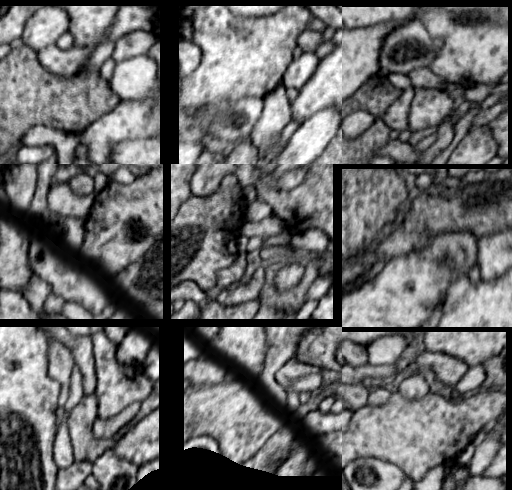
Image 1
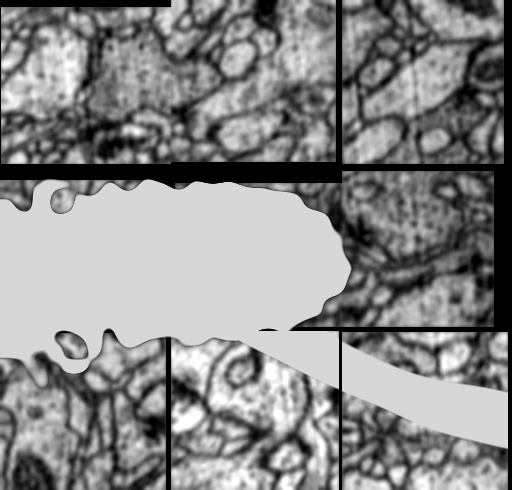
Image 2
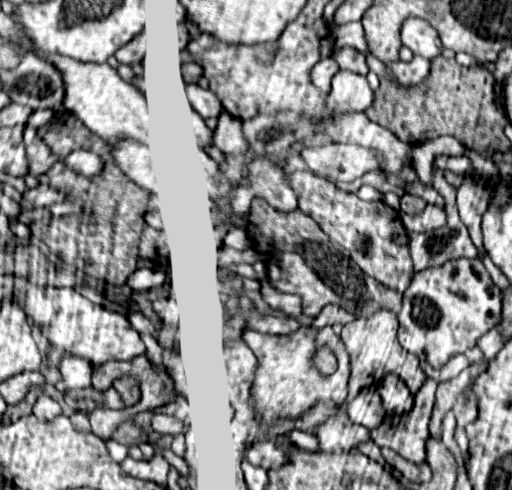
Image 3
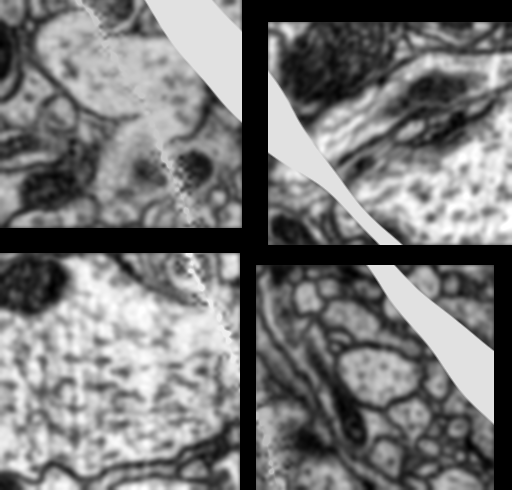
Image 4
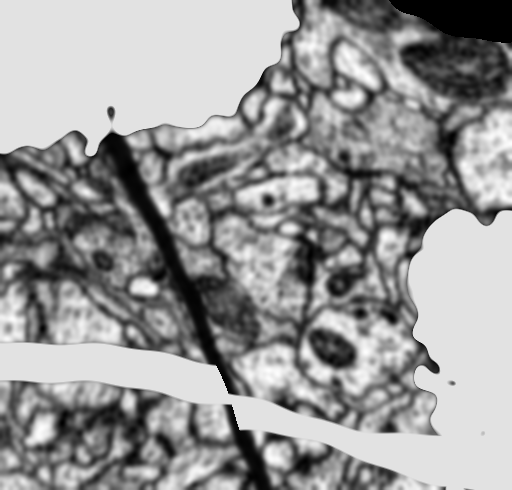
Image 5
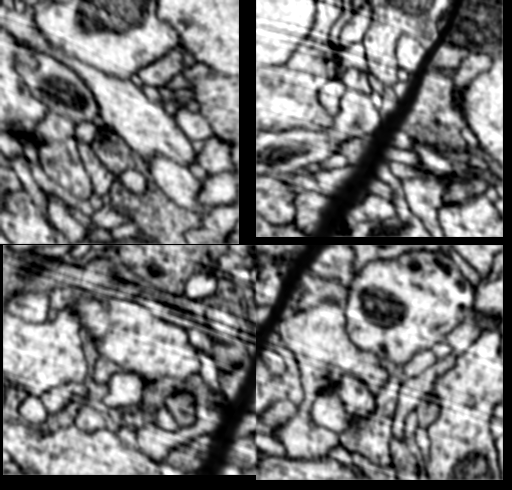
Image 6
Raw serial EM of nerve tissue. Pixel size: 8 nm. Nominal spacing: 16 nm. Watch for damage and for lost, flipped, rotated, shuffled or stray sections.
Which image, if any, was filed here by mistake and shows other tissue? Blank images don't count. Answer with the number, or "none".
4

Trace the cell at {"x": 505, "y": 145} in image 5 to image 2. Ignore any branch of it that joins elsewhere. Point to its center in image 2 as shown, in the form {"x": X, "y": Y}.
{"x": 43, "y": 88}

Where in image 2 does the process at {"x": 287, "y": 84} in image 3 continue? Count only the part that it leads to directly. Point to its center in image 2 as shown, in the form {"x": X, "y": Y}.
{"x": 318, "y": 47}

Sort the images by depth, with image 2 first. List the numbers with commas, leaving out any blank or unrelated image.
2, 1, 3, 6, 5

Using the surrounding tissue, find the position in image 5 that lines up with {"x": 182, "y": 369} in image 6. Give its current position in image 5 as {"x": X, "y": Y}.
{"x": 101, "y": 399}

